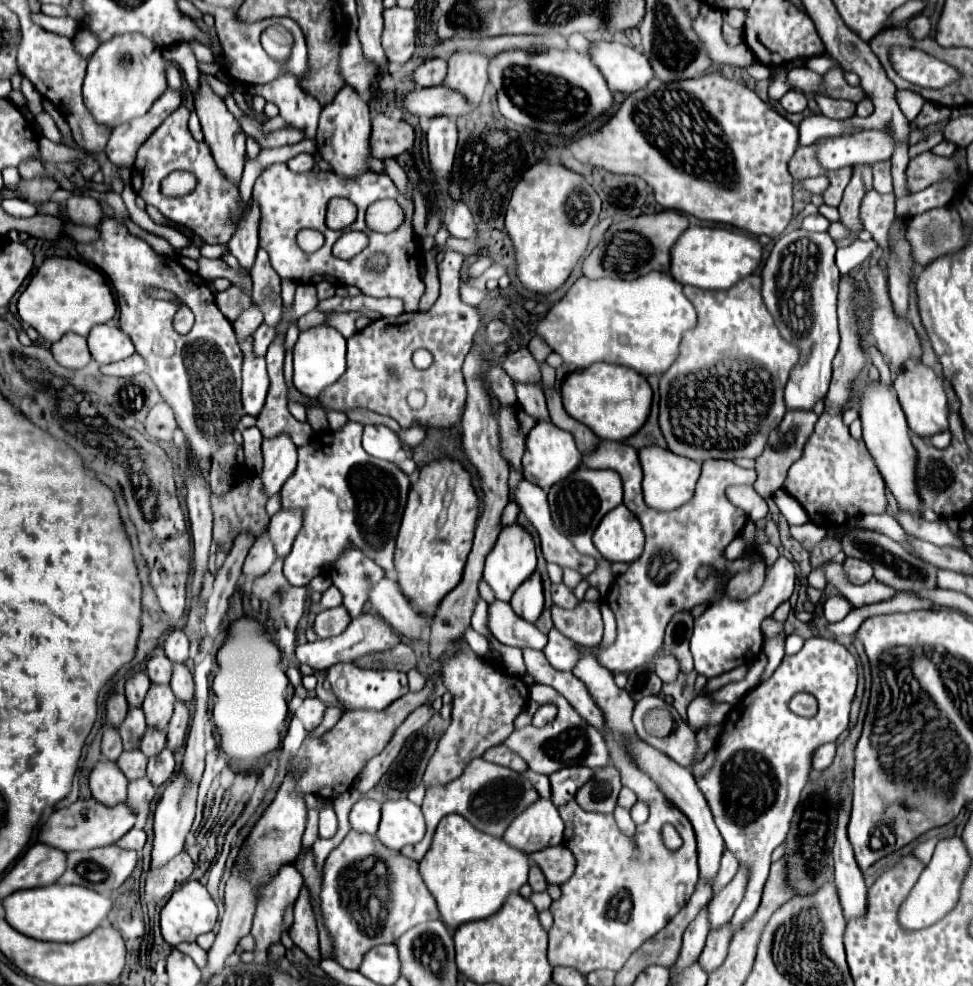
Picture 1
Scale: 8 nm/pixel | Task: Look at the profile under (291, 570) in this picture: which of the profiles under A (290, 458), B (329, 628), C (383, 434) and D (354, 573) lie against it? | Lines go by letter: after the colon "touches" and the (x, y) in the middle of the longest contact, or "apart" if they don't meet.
A: touches (293, 471)
B: apart
C: touches (369, 453)
D: touches (363, 554)

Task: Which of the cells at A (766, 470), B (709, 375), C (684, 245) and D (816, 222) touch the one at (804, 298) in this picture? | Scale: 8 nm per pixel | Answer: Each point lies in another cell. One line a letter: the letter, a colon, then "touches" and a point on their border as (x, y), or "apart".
A: touches (800, 410)
B: touches (782, 337)
C: touches (762, 263)
D: touches (812, 231)

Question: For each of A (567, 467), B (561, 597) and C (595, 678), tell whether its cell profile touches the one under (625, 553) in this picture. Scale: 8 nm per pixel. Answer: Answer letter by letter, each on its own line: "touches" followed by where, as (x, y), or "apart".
A: apart
B: apart
C: apart

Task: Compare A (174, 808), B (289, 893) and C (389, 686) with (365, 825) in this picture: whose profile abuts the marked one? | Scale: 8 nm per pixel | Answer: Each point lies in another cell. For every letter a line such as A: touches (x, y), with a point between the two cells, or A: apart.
A: apart
B: apart
C: apart

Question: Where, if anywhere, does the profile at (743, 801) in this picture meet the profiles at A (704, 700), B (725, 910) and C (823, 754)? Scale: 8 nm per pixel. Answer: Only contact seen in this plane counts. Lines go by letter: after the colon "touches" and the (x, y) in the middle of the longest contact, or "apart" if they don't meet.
A: touches (727, 715)
B: touches (743, 893)
C: touches (815, 751)

